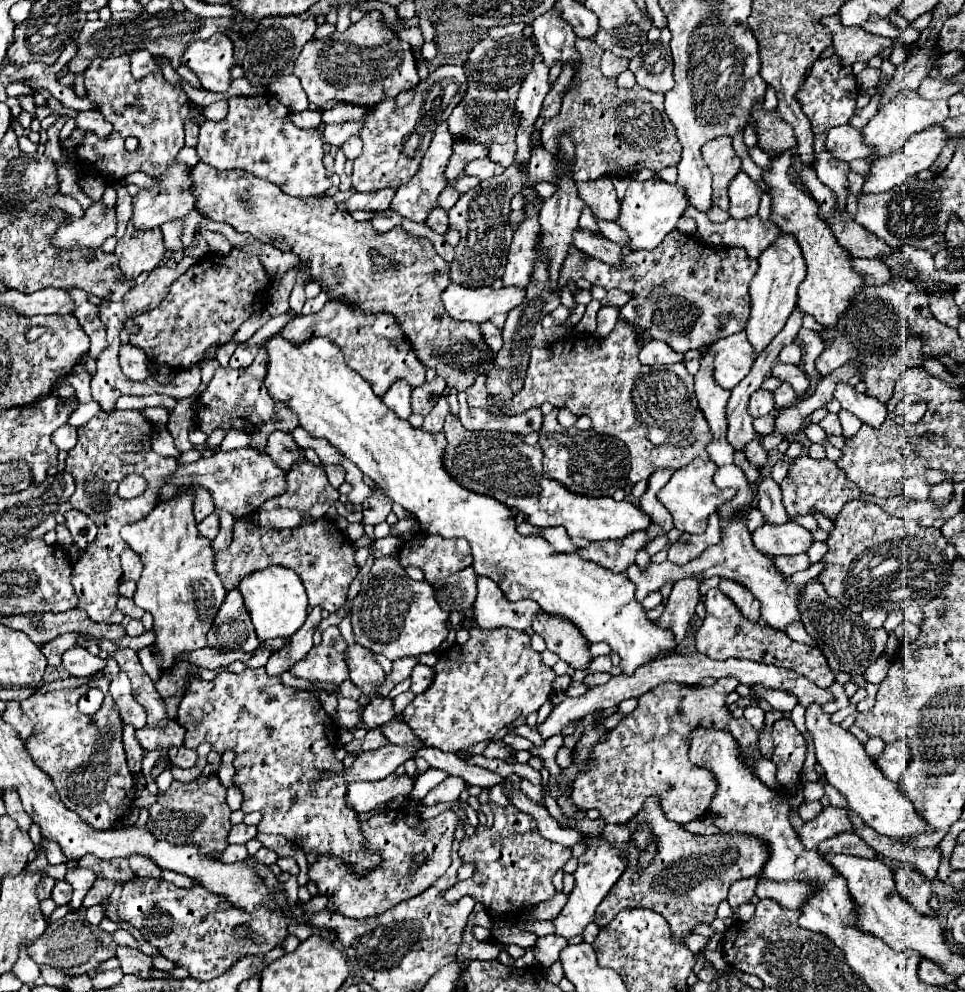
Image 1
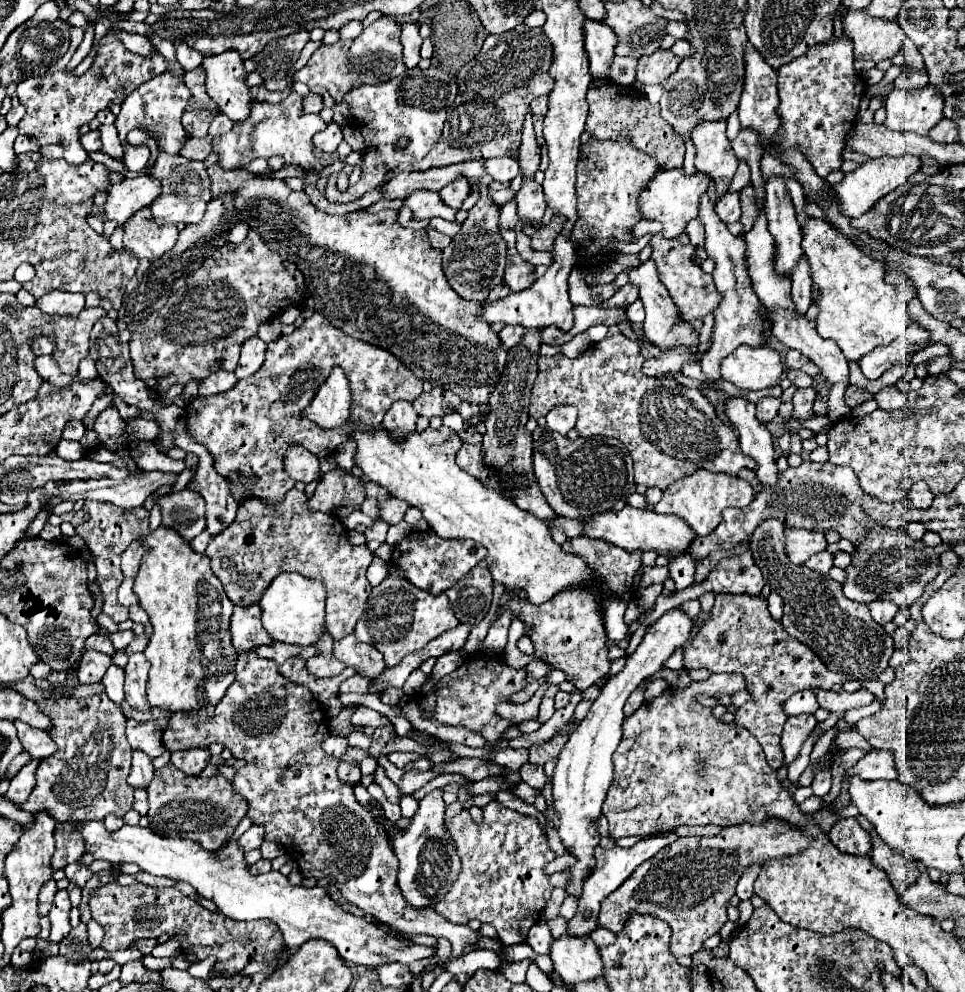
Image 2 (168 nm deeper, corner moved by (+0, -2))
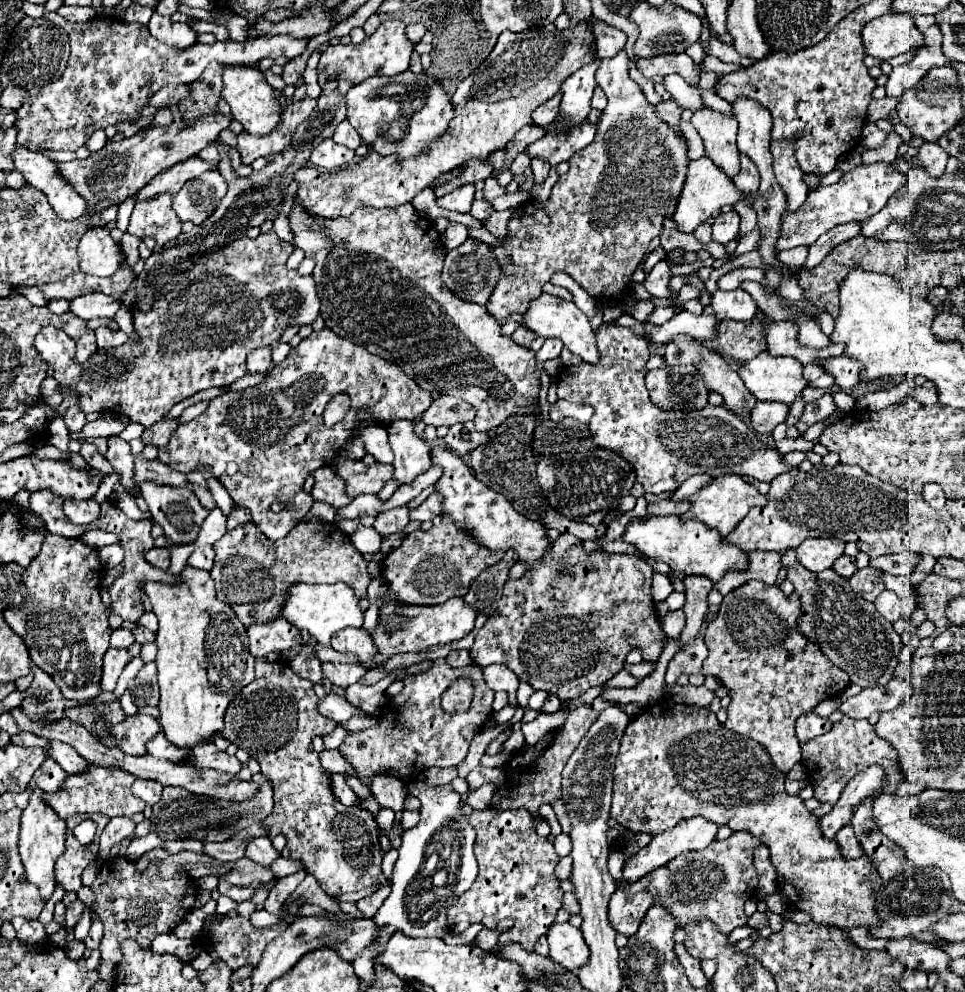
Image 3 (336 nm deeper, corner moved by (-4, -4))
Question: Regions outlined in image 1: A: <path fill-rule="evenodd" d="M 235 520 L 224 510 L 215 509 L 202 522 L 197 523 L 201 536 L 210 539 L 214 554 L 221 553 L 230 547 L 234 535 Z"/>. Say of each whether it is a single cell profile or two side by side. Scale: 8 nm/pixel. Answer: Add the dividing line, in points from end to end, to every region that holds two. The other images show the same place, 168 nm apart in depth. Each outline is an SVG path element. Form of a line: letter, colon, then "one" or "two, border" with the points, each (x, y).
A: two, border (215, 511), (219, 518), (219, 527), (213, 541)

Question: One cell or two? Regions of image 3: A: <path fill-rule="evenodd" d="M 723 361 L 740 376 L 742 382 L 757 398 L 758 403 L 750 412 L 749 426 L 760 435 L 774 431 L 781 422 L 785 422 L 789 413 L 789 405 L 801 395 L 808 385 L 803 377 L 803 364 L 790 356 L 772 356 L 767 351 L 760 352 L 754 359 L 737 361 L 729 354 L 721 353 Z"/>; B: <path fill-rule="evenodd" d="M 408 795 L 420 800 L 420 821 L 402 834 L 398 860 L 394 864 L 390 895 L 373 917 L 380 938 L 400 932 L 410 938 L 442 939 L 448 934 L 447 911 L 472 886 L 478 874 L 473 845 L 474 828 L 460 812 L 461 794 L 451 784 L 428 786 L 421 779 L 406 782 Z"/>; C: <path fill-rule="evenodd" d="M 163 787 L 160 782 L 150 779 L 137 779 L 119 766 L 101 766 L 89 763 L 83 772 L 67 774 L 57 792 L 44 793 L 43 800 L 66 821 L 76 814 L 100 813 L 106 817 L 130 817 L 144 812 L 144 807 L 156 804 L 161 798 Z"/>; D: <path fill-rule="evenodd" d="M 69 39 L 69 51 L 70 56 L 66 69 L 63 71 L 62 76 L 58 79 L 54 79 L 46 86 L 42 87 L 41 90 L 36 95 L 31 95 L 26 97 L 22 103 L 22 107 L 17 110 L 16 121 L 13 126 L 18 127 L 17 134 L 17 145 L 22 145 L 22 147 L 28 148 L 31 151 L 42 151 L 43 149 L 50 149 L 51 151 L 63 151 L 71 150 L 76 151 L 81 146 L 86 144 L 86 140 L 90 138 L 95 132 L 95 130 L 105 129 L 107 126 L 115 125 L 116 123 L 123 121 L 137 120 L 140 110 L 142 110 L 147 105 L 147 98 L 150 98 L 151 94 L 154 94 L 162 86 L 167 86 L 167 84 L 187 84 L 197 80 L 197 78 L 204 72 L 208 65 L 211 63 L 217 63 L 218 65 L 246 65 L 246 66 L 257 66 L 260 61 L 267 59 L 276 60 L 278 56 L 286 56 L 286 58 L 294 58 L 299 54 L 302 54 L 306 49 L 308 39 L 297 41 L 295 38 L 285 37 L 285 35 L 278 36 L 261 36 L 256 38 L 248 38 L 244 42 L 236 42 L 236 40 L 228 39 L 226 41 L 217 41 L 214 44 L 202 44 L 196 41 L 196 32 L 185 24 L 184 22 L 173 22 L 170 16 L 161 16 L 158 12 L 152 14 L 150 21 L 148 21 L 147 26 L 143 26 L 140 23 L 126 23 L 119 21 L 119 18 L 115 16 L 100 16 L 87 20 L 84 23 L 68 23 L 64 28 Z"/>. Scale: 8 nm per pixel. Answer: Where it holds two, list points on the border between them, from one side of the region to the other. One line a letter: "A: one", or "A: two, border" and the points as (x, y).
A: two, border (759, 401), (770, 400), (788, 405)
B: one
C: two, border (136, 778), (131, 784), (131, 792), (146, 804)
D: two, border (147, 26), (153, 36), (179, 49), (189, 48), (197, 42)

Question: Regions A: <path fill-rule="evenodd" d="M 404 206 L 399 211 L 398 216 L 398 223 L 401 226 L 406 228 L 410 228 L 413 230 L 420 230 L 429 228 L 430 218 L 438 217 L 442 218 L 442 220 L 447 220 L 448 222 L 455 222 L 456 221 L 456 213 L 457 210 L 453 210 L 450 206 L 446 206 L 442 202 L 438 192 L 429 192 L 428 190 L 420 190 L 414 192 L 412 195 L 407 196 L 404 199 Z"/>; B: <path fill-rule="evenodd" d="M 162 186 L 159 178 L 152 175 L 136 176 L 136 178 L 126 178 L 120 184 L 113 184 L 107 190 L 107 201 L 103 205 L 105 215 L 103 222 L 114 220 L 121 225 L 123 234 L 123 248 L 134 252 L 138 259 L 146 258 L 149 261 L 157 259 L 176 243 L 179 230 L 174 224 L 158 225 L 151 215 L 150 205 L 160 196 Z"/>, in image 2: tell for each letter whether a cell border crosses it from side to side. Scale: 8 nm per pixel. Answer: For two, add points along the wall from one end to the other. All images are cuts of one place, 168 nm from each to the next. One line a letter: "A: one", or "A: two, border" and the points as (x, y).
A: two, border (403, 207), (406, 206), (415, 219), (429, 219)
B: two, border (148, 207), (144, 206), (138, 209), (121, 225)

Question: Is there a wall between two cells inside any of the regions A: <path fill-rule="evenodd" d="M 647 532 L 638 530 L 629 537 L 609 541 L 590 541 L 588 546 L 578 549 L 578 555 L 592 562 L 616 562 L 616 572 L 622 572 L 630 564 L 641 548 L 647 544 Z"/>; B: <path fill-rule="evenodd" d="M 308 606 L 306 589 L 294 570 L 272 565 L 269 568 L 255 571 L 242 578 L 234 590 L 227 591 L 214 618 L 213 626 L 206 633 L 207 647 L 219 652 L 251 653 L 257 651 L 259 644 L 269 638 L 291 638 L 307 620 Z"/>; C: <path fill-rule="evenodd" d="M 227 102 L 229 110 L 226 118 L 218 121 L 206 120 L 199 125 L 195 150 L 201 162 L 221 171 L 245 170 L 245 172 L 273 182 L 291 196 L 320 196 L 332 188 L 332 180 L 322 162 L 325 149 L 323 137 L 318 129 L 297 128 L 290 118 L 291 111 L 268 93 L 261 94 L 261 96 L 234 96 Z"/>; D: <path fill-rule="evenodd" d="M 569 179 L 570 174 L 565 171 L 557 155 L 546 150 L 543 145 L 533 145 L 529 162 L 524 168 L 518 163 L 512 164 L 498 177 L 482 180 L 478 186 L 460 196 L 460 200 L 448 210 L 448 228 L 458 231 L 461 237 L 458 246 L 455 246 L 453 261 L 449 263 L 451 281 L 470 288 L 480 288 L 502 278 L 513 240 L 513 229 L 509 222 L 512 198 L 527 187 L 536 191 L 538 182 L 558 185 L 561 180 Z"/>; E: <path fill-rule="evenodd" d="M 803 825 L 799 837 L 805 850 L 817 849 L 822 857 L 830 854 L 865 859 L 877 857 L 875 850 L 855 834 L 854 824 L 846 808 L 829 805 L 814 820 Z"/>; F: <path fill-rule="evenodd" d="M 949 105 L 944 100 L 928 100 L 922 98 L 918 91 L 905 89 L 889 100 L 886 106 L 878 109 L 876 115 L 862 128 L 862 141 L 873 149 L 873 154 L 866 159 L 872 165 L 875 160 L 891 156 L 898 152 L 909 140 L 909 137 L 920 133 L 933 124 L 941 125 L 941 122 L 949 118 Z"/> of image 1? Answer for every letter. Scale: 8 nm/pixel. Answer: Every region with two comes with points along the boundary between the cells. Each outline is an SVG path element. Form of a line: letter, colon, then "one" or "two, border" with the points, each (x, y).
A: one
B: two, border (234, 589), (241, 595), (243, 606), (260, 642)
C: one
D: one
E: two, border (854, 832), (842, 831), (834, 834), (824, 839), (817, 846), (817, 849)
F: one

